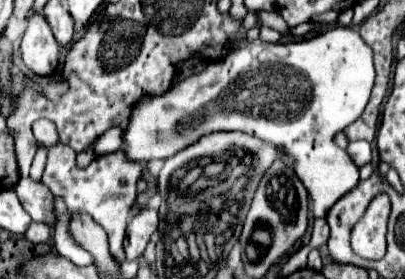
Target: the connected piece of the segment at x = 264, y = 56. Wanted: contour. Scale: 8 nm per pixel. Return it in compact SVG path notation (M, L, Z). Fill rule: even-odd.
M333 27L313 39L293 43L263 43L259 39L247 41L245 47L237 47L225 61L207 65L203 71L183 79L163 95L141 97L137 105L133 105L131 119L123 129L123 153L129 161L149 163L151 159L173 157L203 135L215 131L243 131L277 145L287 157L293 157L295 175L311 197L313 217L325 217L337 199L351 191L359 181L357 165L347 151L337 147L335 135L361 117L371 95L373 79L373 53L357 29Z

